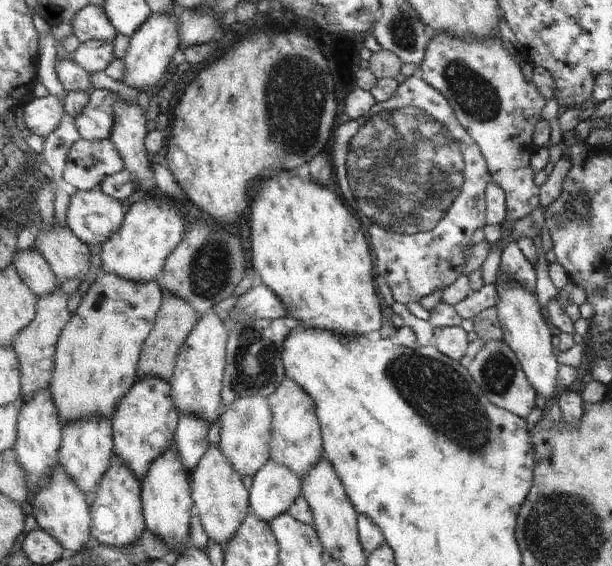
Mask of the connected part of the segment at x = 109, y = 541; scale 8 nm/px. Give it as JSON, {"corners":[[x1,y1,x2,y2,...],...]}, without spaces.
{"corners":[[115,455,95,492,97,498,90,508,93,520,91,535,95,543,109,548,131,546,148,528,143,514,142,482,139,482,139,478,129,470,129,466]]}

